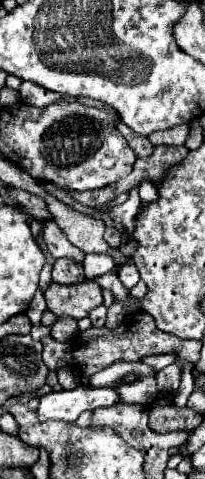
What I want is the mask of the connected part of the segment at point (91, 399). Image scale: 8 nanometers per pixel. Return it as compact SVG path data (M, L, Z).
M78 385L76 389L70 391L60 391L60 393L48 393L40 397L40 407L38 407L38 419L58 419L58 421L76 421L80 413L88 409L98 409L98 407L110 407L116 405L118 391L112 387L90 387L90 385Z

